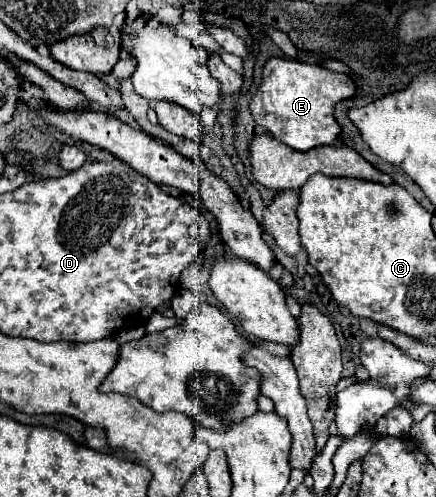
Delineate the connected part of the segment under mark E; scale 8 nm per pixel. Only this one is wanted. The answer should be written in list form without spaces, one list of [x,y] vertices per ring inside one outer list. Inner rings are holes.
[[[271,57],[263,67],[263,83],[251,99],[251,113],[255,121],[281,143],[295,151],[309,151],[339,139],[341,125],[337,123],[333,109],[339,101],[353,97],[355,91],[357,87],[353,85],[353,79],[343,73],[333,73],[303,61]]]

